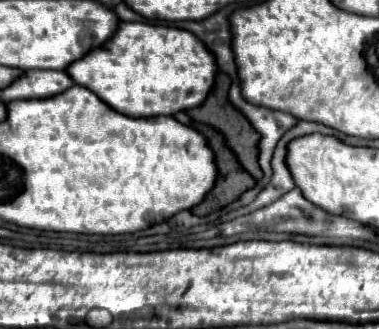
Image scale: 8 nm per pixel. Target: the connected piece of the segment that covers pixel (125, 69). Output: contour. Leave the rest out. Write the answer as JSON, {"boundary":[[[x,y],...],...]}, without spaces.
{"boundary":[[[122,21],[106,45],[70,63],[66,73],[74,83],[96,93],[118,113],[128,117],[156,117],[200,105],[214,85],[216,61],[190,31]]]}

